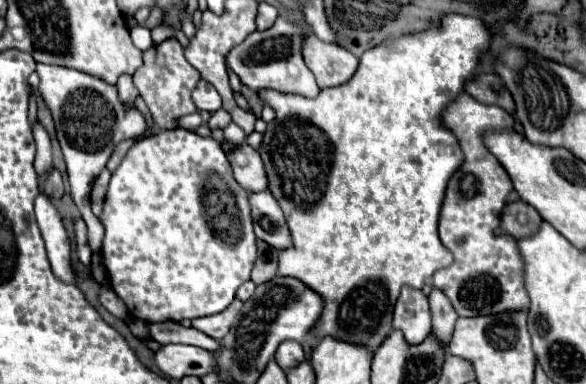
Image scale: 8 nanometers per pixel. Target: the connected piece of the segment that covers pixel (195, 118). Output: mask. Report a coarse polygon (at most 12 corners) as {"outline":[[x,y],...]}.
{"outline":[[199,113],[185,115],[179,119],[179,127],[197,129],[203,119]]}

